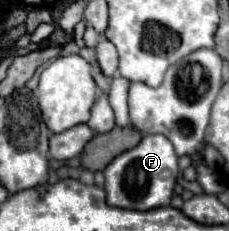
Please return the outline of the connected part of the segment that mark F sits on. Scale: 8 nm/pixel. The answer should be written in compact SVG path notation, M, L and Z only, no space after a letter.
M144 136L140 144L132 150L126 150L122 156L114 158L106 170L106 200L110 206L132 208L132 210L152 210L158 206L168 206L174 186L178 182L180 166L174 146L166 136Z

